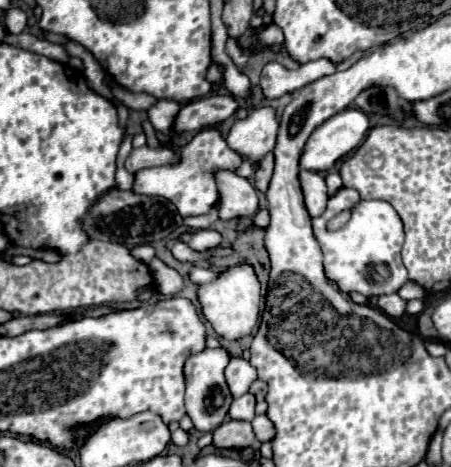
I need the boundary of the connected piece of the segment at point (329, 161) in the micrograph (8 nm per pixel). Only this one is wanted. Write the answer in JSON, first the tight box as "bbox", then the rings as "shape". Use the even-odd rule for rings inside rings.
{"bbox":[301,108,369,172],"shape":[[[347,108],[335,116],[331,116],[327,122],[323,122],[307,140],[303,156],[301,156],[301,168],[305,170],[313,170],[313,172],[327,172],[335,166],[335,162],[339,158],[343,158],[345,154],[349,154],[351,150],[355,150],[363,138],[367,136],[369,130],[369,118],[363,110],[357,108]]]}

